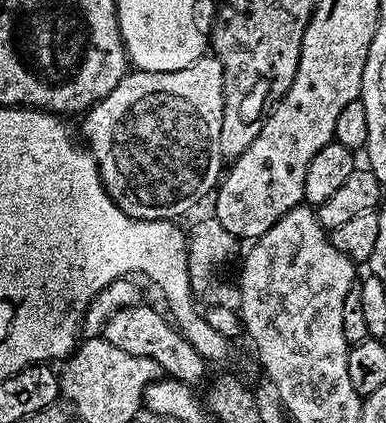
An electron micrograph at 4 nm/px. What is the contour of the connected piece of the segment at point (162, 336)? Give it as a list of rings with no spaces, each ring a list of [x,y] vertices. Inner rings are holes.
[[[149,302],[133,304],[106,320],[101,339],[112,342],[112,346],[126,351],[127,354],[136,354],[136,358],[152,358],[167,377],[198,386],[202,379],[207,379],[208,362],[198,353],[196,346],[192,346],[192,342],[184,338],[181,328],[163,316]]]

